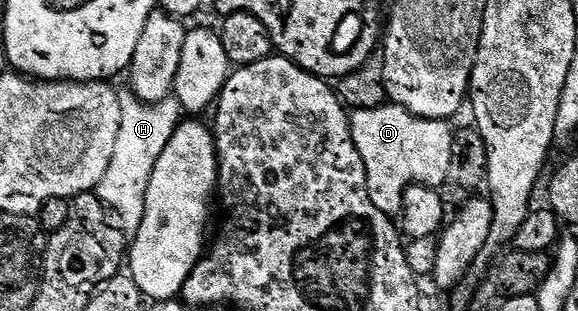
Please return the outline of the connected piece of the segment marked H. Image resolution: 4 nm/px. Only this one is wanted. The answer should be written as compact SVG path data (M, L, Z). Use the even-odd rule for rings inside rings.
M134 95L120 96L119 102L121 131L117 131L113 163L109 163L105 179L101 179L97 196L114 216L115 213L119 216L117 221L124 234L133 235L141 227L141 219L145 215L145 195L149 191L153 167L157 167L157 159L161 159L161 151L165 151L165 143L169 143L169 139L173 139L173 131L177 131L181 110L174 96L166 97L155 105L148 105Z

